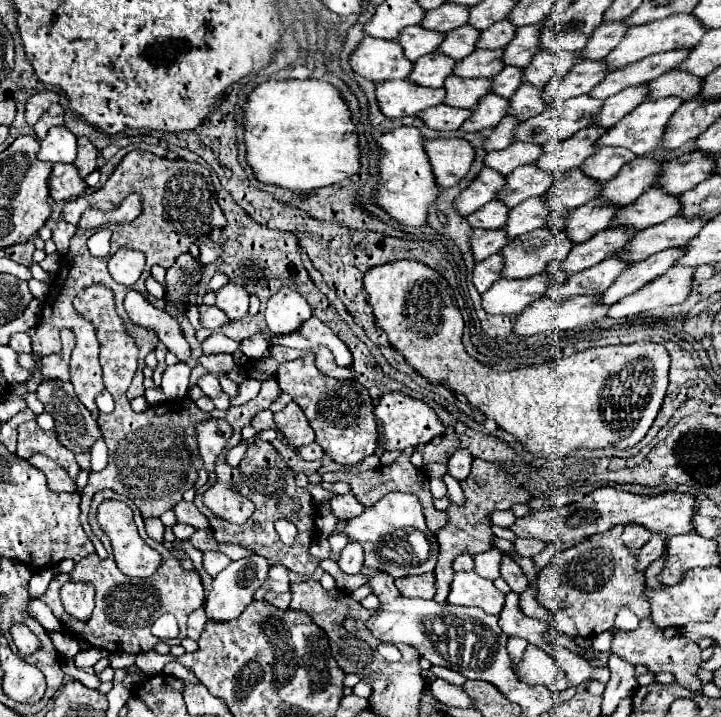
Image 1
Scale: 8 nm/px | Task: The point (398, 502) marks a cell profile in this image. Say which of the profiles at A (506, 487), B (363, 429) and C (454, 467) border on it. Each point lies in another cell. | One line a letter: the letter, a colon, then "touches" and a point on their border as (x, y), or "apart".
A: touches (438, 545)
B: apart
C: apart

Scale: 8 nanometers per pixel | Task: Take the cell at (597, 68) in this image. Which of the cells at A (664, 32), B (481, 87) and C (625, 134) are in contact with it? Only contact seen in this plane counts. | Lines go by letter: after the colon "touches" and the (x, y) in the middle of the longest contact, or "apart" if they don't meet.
A: touches (606, 65)
B: apart
C: apart

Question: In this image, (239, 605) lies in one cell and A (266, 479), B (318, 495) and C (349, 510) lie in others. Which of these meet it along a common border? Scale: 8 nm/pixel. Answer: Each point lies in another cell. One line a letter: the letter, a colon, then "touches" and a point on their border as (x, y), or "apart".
A: touches (264, 557)
B: apart
C: apart

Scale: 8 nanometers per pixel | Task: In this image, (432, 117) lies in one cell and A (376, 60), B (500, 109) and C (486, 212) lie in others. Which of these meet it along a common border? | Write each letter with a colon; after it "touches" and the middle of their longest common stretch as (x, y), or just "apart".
A: apart
B: touches (465, 119)
C: apart

